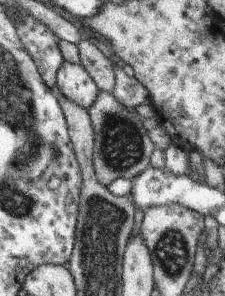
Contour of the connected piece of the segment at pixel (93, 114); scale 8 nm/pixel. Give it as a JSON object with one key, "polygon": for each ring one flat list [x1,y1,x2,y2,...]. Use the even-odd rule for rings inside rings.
{"polygon":[[99,91,88,113,94,127,94,169,100,185,108,187,114,179,124,177,132,181,139,173,150,166,150,155,155,149,154,143,142,127,142,121,120,103,113,93]]}

